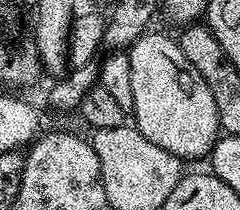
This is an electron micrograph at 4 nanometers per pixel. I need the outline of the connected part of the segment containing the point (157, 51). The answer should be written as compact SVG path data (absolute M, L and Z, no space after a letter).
M148 30L131 45L127 57L133 74L133 124L139 134L184 162L206 157L221 135L217 106L205 78L181 54L178 39Z

